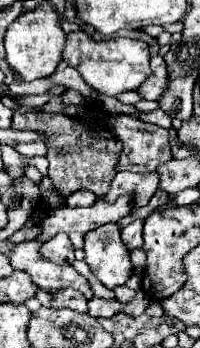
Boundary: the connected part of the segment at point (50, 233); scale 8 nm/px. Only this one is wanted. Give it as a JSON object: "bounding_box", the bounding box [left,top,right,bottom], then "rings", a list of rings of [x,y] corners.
{"bounding_box":[36,200,132,242],"rings":[[[96,200],[96,204],[88,208],[56,208],[46,214],[46,218],[40,224],[40,234],[36,236],[38,242],[46,242],[54,238],[58,232],[80,232],[88,234],[90,230],[108,224],[118,222],[122,216],[128,216],[132,212],[132,206],[128,200],[116,200],[114,204],[108,204],[106,200]]]}

